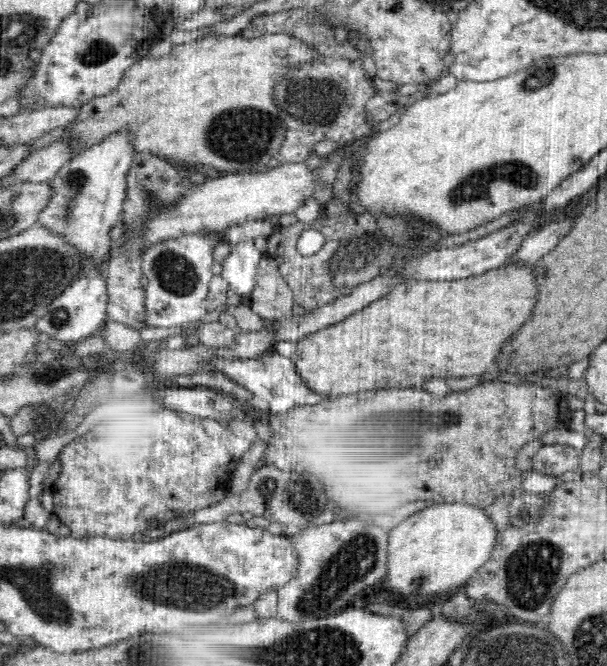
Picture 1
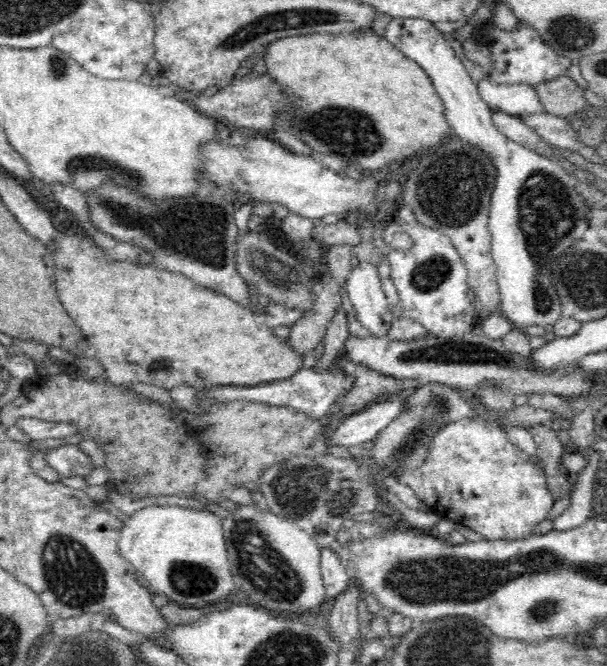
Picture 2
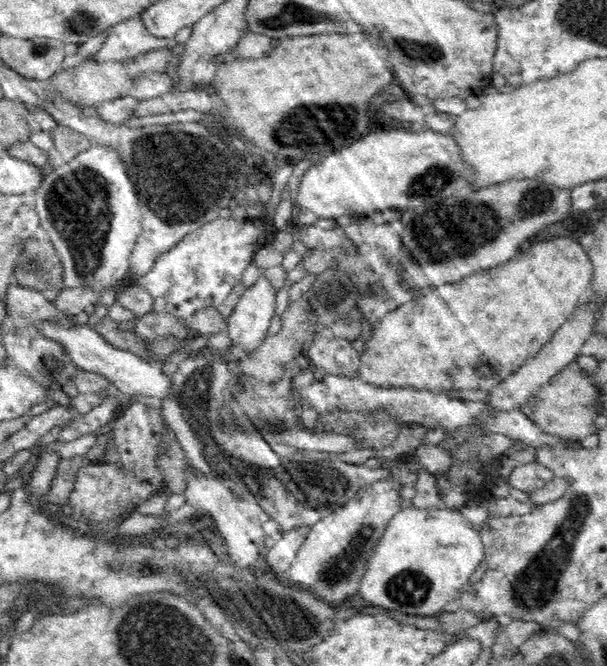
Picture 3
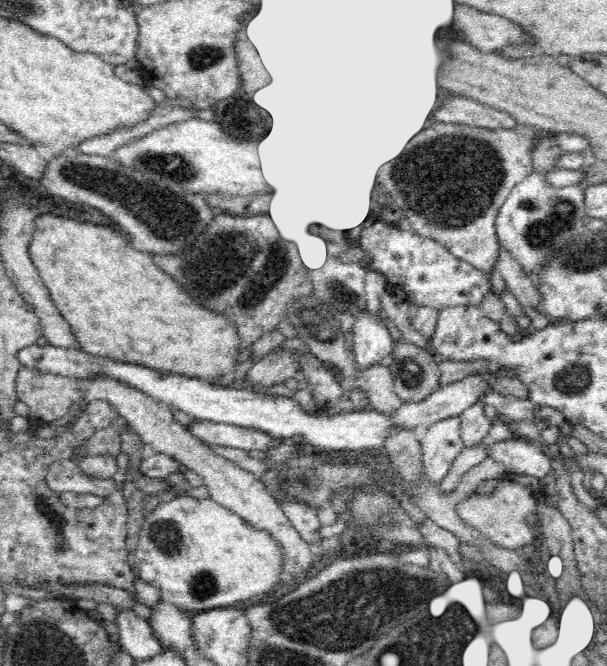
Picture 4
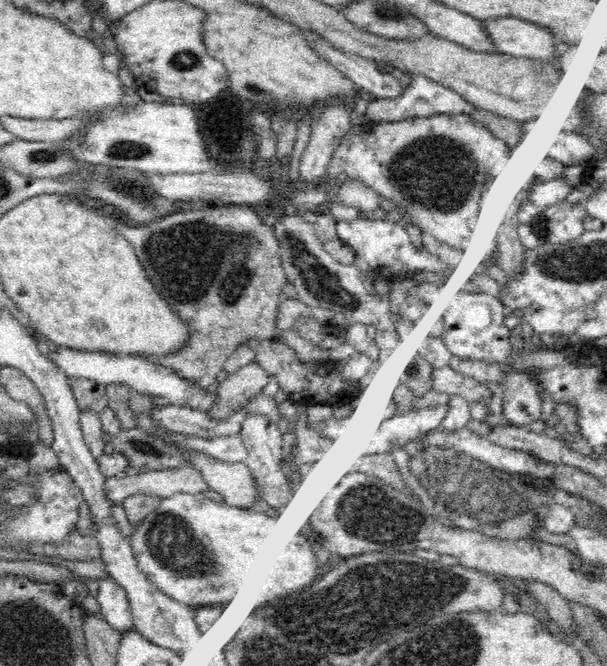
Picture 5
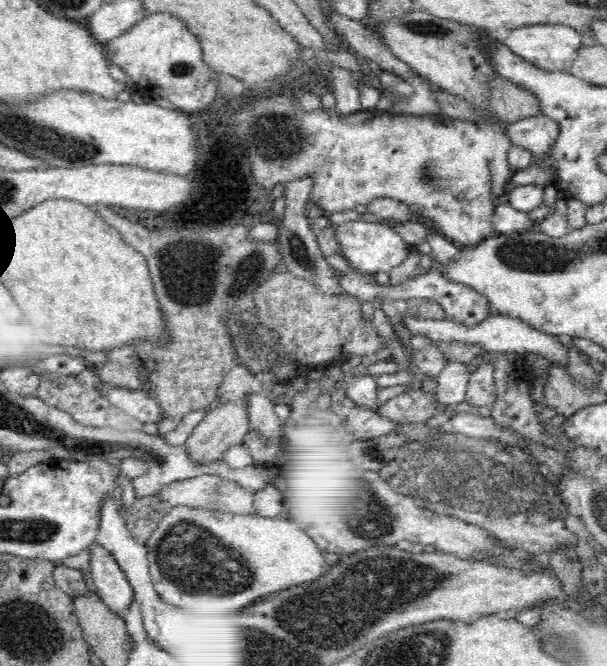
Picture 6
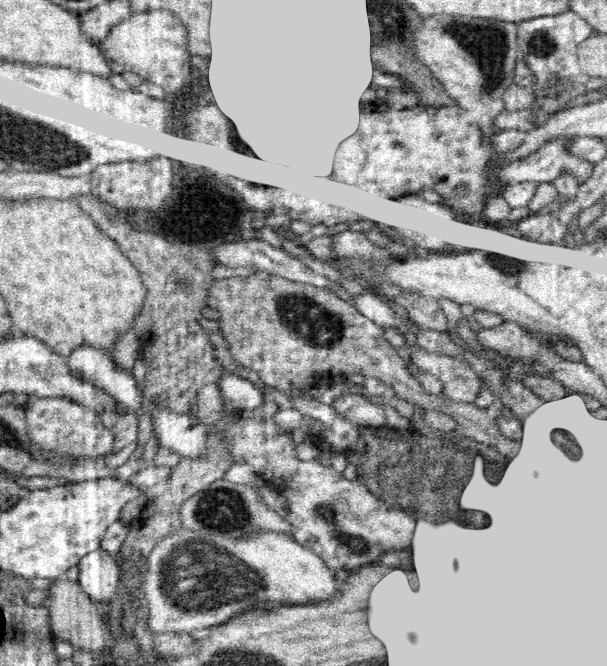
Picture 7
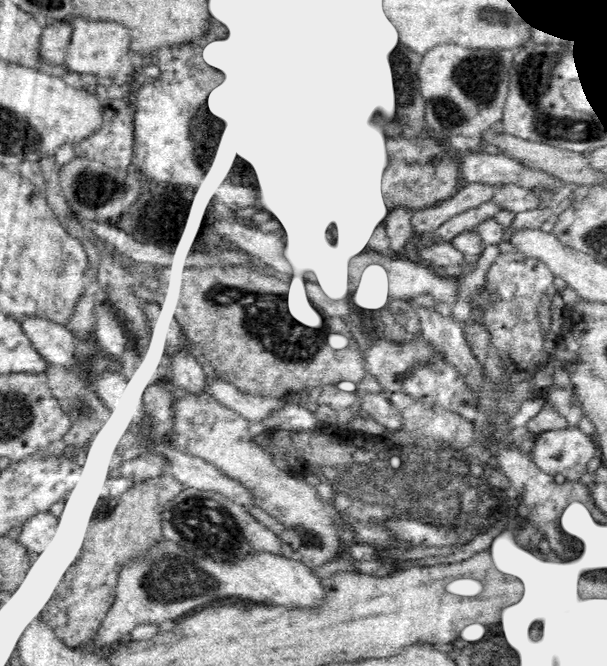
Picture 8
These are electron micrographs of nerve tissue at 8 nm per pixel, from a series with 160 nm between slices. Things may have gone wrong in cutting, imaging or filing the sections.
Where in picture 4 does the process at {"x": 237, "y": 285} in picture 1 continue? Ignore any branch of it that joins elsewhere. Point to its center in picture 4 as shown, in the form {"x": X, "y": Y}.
{"x": 373, "y": 342}

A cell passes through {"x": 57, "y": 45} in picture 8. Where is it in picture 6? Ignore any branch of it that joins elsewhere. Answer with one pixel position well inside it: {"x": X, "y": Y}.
{"x": 110, "y": 21}

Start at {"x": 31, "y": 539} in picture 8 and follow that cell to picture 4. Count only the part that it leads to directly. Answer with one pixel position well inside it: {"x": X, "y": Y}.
{"x": 137, "y": 637}

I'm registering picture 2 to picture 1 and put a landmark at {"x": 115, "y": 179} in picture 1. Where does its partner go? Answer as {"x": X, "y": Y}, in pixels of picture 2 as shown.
{"x": 491, "y": 179}

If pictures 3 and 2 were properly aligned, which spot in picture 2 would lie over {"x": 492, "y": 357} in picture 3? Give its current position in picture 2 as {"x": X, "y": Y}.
{"x": 130, "y": 346}

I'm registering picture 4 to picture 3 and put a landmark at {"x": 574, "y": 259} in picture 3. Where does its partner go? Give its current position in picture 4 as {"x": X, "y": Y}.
{"x": 54, "y": 243}

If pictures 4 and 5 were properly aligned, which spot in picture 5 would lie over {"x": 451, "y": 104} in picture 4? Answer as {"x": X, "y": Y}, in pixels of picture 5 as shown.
{"x": 440, "y": 97}

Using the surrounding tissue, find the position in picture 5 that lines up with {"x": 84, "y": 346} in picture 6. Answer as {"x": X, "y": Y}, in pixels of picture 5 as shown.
{"x": 73, "y": 339}

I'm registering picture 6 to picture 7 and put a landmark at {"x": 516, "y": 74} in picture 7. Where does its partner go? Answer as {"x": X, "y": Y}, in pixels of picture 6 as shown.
{"x": 513, "y": 84}

